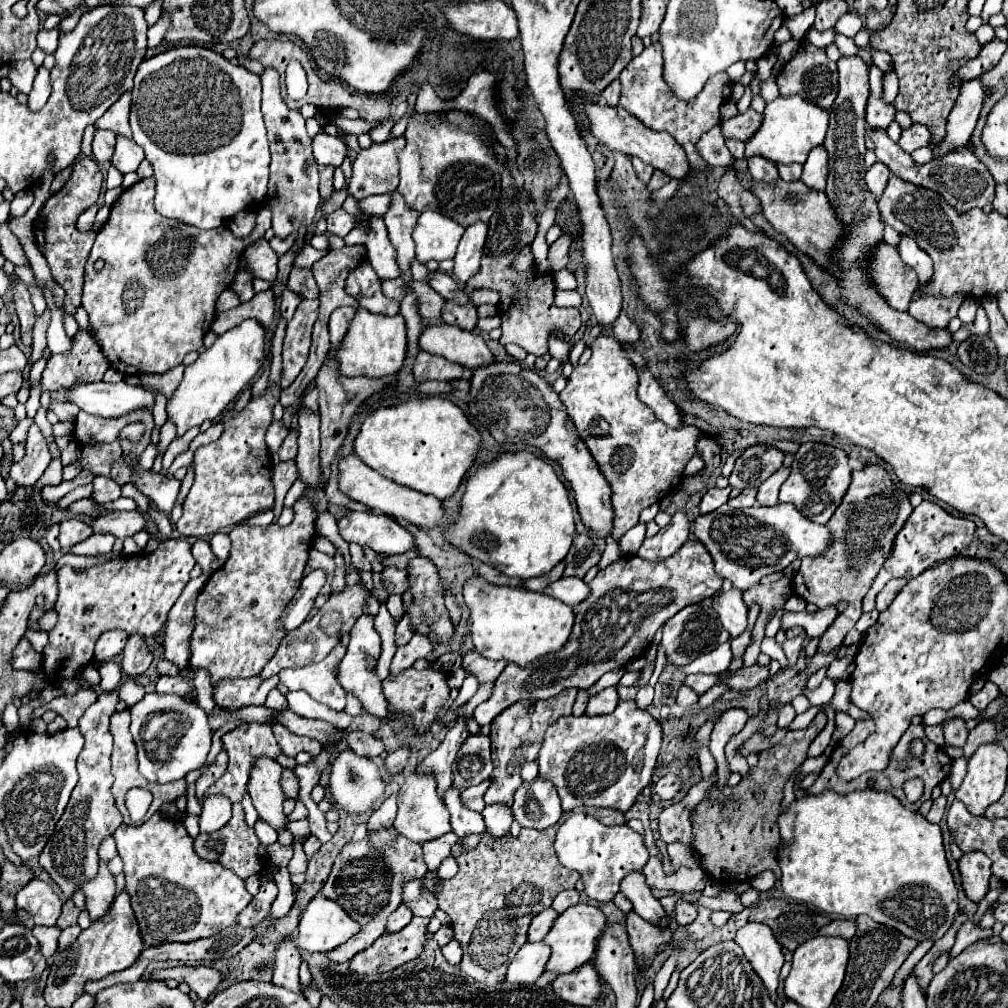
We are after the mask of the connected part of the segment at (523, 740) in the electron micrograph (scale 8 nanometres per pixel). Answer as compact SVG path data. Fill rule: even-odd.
M564 690L564 694L558 694L556 698L550 698L546 702L516 702L516 706L510 706L492 722L490 738L492 738L492 760L494 760L494 772L492 772L492 786L488 788L484 800L486 804L506 804L512 806L512 794L520 786L520 768L524 762L534 760L540 752L540 742L544 738L544 730L556 722L556 718L566 716L572 712L572 704L576 700L578 690Z

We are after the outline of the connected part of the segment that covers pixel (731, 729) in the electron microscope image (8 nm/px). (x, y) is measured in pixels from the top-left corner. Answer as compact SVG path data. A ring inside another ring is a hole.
M726 710L720 716L720 720L714 724L712 738L710 738L710 752L718 764L718 784L716 786L724 786L730 774L730 766L724 756L724 746L734 734L738 734L744 728L746 722L748 722L748 714L744 710Z

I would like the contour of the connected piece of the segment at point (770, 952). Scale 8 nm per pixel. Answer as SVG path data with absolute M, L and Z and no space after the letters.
M748 922L736 932L736 944L744 950L746 960L750 960L754 972L764 980L768 992L778 988L778 974L784 964L780 944L776 942L772 928L766 924Z

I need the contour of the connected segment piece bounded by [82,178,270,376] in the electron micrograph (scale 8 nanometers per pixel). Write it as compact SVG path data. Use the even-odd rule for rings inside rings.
M144 178L144 180L138 180L134 186L130 186L128 190L122 192L122 196L114 202L112 206L112 212L110 212L110 218L108 222L100 228L98 236L96 236L96 242L92 246L92 252L90 252L90 258L88 258L88 266L86 266L86 282L84 282L84 296L82 296L82 306L84 310L88 312L90 316L90 324L92 324L92 330L90 334L96 338L96 342L100 344L102 352L106 354L110 366L114 366L118 372L122 372L124 376L142 376L142 374L164 374L168 372L170 368L182 364L182 358L192 352L192 350L200 350L202 348L202 338L204 334L210 330L210 324L212 324L212 318L214 318L214 306L216 306L216 300L220 296L222 290L226 290L234 276L236 276L236 270L238 270L238 264L240 264L240 258L242 258L242 252L246 250L246 246L250 246L252 242L256 242L256 238L262 236L262 230L268 230L270 228L270 210L268 210L268 204L262 204L258 216L260 220L256 222L256 228L252 230L250 236L246 238L236 238L232 232L228 232L228 228L216 228L206 232L206 230L196 230L194 226L184 226L182 222L172 222L172 220L164 220L160 218L160 214L156 214L156 208L154 208L154 178ZM96 260L104 260L104 270L96 272L94 270L94 262Z

